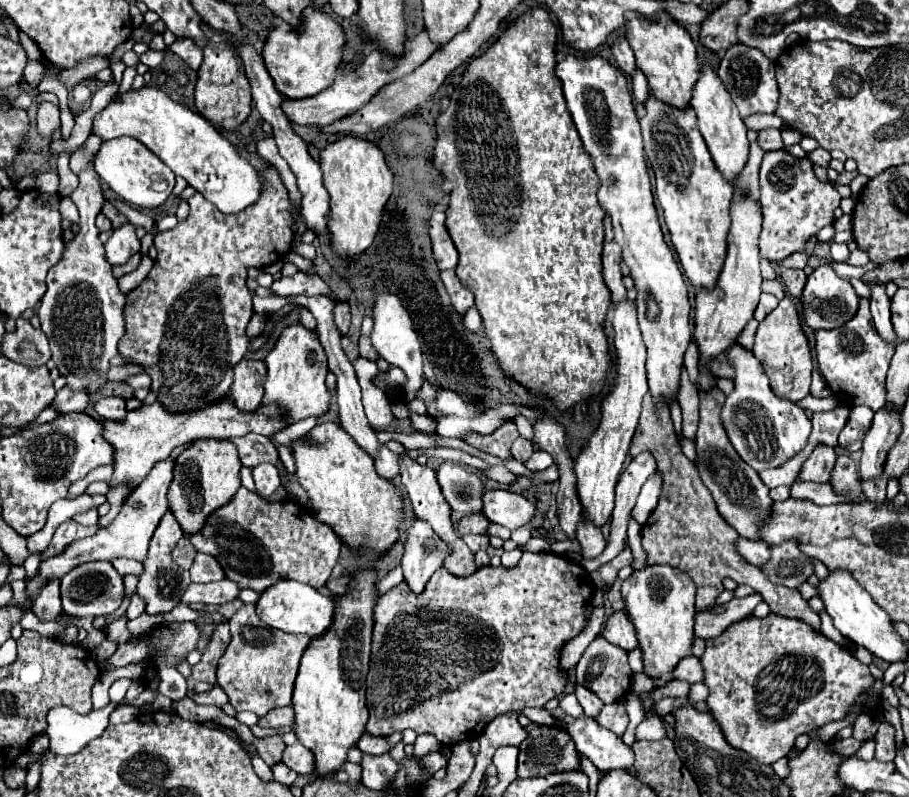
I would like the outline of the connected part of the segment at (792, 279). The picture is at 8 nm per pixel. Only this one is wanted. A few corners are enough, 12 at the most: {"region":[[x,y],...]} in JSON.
{"region":[[786,269],[782,281],[788,293],[796,299],[802,297],[806,273]]}

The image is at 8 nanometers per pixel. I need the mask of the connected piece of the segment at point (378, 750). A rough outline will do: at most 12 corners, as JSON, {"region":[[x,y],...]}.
{"region":[[402,733],[386,739],[362,735],[358,749],[366,755],[384,755],[398,741]]}

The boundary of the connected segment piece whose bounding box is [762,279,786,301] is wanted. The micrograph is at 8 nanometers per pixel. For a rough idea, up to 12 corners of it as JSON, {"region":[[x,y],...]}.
{"region":[[764,281],[762,291],[774,295],[778,301],[786,297],[780,281]]}

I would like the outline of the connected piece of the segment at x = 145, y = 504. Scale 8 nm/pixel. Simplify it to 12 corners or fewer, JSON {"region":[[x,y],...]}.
{"region":[[174,459],[160,461],[110,527],[40,563],[30,599],[50,577],[114,557],[146,559],[168,511]]}

